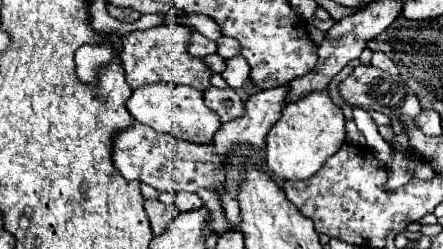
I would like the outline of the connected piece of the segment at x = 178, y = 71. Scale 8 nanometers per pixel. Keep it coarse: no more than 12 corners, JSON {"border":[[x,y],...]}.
{"border":[[160,24],[122,40],[130,88],[206,90],[212,72],[186,50],[192,30]]}

